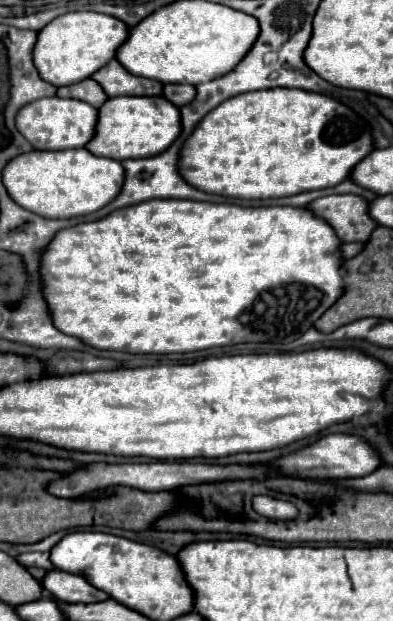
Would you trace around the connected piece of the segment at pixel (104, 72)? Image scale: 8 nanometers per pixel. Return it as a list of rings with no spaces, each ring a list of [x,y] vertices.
[[[110,60],[104,68],[100,68],[94,78],[108,96],[160,96],[162,94],[162,84],[156,80],[148,80],[142,76],[134,76],[118,60]]]

